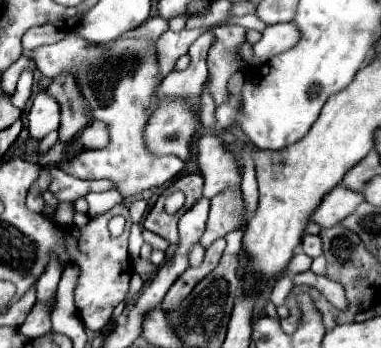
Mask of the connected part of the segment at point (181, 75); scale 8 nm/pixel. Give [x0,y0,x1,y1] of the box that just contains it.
[159,31,213,115]

